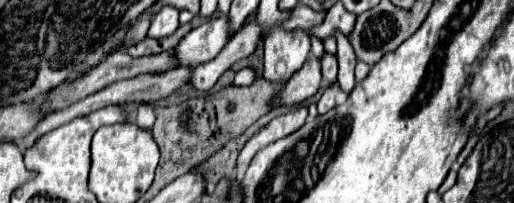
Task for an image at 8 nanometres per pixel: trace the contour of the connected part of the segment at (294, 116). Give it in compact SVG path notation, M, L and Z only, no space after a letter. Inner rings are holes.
M302 106L298 110L292 110L288 114L282 114L278 118L274 118L268 126L264 126L258 134L254 134L246 144L244 148L240 150L238 154L238 166L236 166L236 172L238 172L238 180L242 180L248 164L252 162L252 158L256 156L256 152L260 152L262 148L266 148L268 144L292 134L296 128L300 128L304 122L306 122L306 116L308 116L308 108Z

